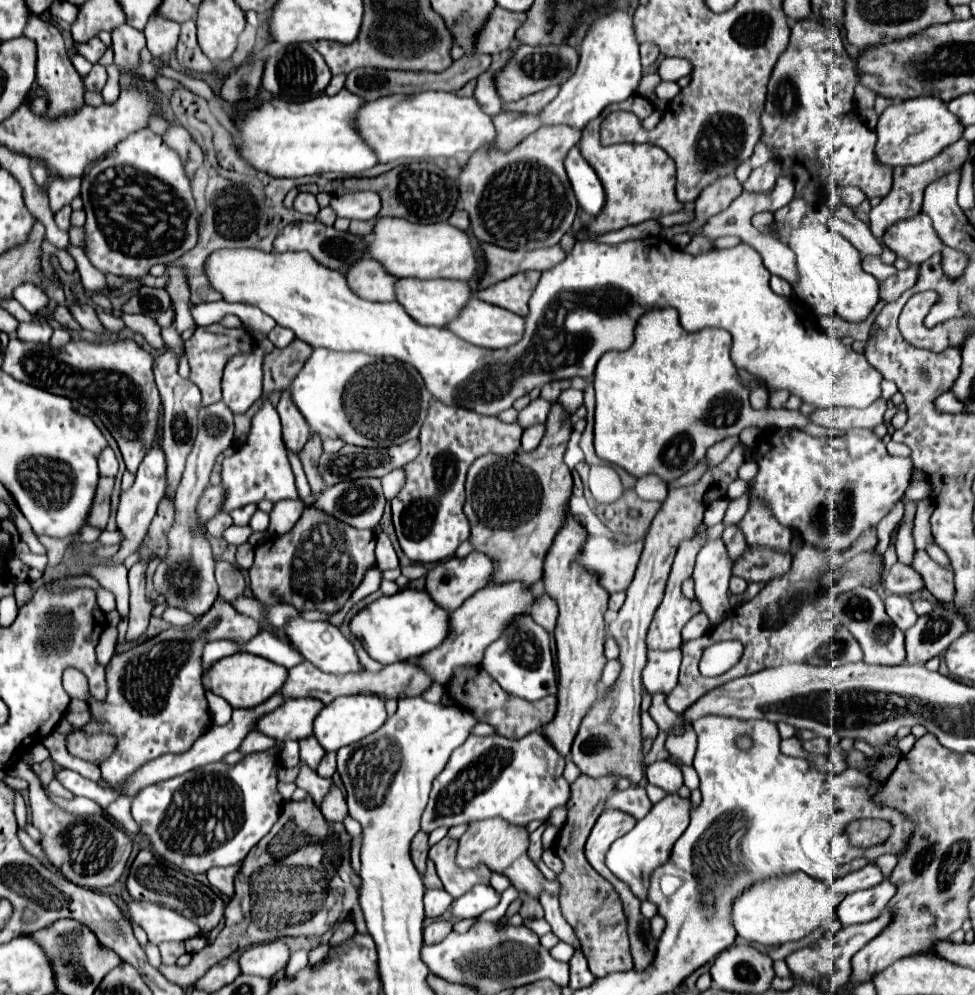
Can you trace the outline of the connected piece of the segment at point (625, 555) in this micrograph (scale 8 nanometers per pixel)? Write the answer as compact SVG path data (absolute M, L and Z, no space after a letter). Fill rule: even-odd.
M588 536L578 552L578 564L598 576L600 586L612 594L630 586L640 554L642 542L616 544L604 536Z

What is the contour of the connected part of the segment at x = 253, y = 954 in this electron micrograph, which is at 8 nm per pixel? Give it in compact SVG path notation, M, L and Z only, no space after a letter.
M278 938L274 942L248 948L240 956L240 968L244 974L272 978L278 970L288 966L290 956L292 956L292 948Z

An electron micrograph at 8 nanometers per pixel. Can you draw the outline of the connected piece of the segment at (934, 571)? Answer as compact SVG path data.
M918 550L914 554L914 570L918 570L924 578L924 586L928 592L942 604L954 602L954 580L952 572L938 566L924 550Z

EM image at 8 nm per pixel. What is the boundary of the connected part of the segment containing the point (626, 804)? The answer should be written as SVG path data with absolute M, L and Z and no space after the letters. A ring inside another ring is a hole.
M630 786L628 790L614 792L606 800L606 808L616 808L616 810L626 812L626 814L634 816L636 820L640 820L646 816L646 812L650 812L652 804L650 804L646 790L642 786Z

